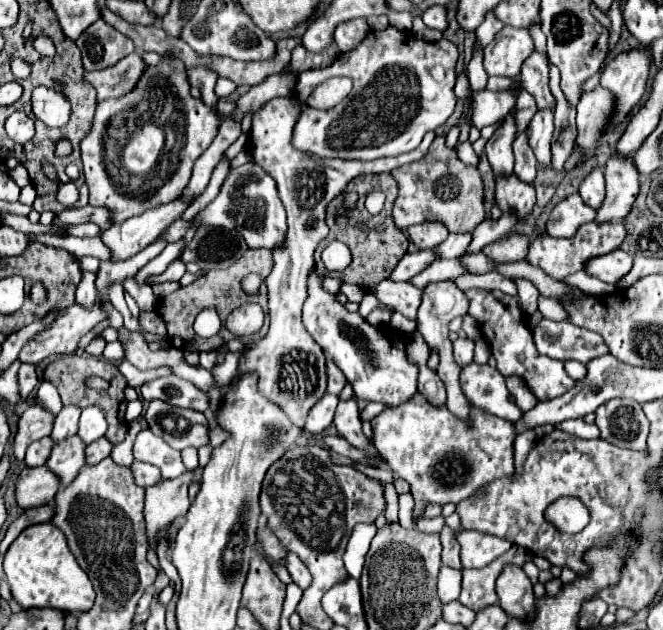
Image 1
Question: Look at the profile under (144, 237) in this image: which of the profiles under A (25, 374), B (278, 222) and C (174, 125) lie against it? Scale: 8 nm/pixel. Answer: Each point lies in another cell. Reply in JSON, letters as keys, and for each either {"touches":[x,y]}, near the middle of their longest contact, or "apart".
{"A":"apart","B":{"touches":[169,225]},"C":{"touches":[147,209]}}

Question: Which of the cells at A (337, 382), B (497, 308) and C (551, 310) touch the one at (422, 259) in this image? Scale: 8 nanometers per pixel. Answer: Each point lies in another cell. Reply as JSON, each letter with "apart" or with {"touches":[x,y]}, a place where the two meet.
{"A":"apart","B":"apart","C":"apart"}

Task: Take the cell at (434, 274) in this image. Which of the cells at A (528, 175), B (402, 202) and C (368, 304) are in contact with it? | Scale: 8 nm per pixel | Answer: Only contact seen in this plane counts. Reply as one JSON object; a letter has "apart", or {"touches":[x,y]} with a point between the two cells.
{"A":"apart","B":"apart","C":"apart"}

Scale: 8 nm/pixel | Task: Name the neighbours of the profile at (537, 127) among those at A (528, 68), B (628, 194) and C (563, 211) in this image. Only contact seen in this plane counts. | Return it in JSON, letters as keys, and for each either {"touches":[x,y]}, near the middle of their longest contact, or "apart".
{"A":{"touches":[546,109]},"B":"apart","C":"apart"}

